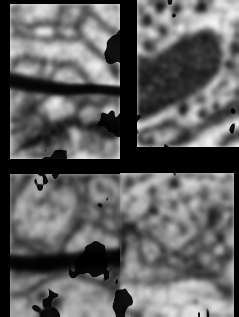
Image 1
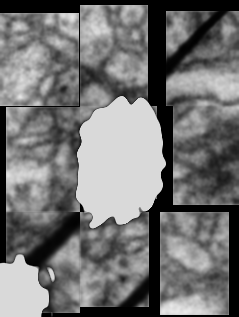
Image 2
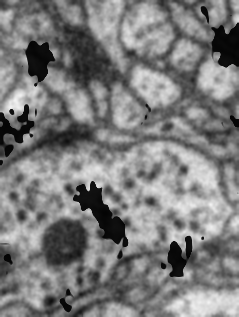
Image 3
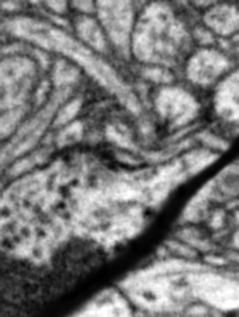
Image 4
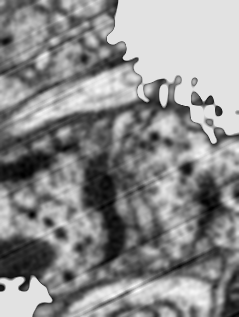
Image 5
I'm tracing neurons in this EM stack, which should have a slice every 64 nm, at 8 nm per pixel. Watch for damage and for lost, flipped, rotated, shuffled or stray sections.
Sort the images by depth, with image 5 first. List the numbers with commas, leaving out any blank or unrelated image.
5, 2, 1, 4, 3

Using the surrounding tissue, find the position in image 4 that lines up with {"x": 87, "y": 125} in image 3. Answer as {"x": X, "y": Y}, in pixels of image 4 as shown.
{"x": 101, "y": 140}

